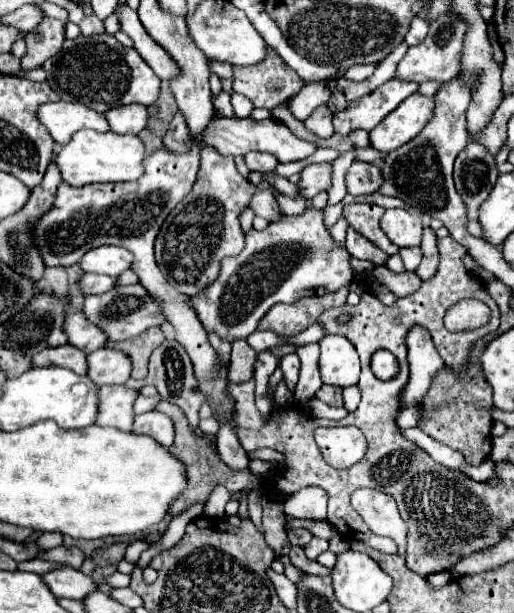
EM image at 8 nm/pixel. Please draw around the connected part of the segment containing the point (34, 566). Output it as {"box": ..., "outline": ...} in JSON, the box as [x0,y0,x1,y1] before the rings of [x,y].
{"box":[17,558,61,576],"outline":[[[33,558],[33,560],[27,560],[27,562],[19,562],[19,564],[17,564],[17,568],[19,568],[19,570],[37,572],[39,576],[41,576],[43,572],[49,572],[49,570],[57,568],[57,566],[61,566],[61,564],[55,564],[55,562],[45,562],[45,560],[39,560],[39,558]]]}

